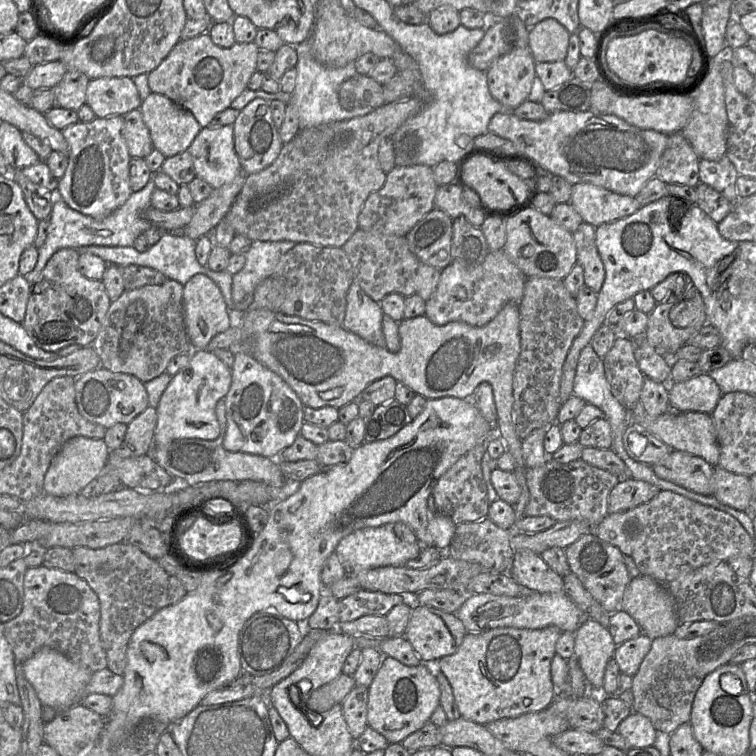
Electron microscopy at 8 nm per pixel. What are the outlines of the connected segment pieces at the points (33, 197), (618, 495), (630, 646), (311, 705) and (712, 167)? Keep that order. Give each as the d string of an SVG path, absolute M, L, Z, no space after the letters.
M10 170L10 177L20 186L25 202L37 220L47 219L51 214L57 189L49 191L34 184L23 175L21 170Z
M632 477L619 481L608 496L608 513L618 513L649 502L660 489L648 482Z
M641 633L637 638L623 642L616 647L614 658L621 673L633 677L651 649L652 640Z
M341 673L331 683L325 684L310 693L304 706L319 714L325 713L336 703L342 703L355 685L353 676Z
M726 155L717 161L699 160L700 182L711 186L733 203L738 199L737 177L738 172Z

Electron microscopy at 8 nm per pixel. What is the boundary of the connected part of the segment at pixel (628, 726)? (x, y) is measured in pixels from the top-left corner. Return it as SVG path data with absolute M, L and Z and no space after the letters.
M634 711L620 723L616 731L625 738L631 748L653 746L656 740L656 730L651 721Z

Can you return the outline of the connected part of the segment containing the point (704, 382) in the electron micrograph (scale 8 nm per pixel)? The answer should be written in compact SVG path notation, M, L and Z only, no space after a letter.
M700 374L683 382L668 383L669 408L679 412L711 414L722 392L708 374Z

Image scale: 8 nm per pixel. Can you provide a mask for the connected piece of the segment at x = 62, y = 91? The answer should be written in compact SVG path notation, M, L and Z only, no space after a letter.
M67 70L60 82L53 88L55 106L78 111L86 102L89 78L77 70Z

